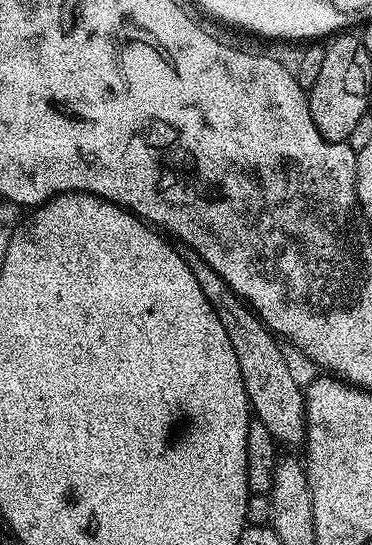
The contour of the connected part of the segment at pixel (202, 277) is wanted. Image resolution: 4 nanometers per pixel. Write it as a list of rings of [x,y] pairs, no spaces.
[[[187,250],[185,256],[188,269],[192,269],[200,289],[220,317],[220,325],[224,325],[224,330],[228,332],[232,349],[236,349],[253,418],[266,426],[275,443],[283,448],[301,448],[306,442],[306,396],[303,384],[298,384],[298,379],[282,352],[283,344],[277,335],[261,323],[257,313],[226,284],[224,277],[220,277],[220,273],[216,273],[203,261],[200,253]]]

